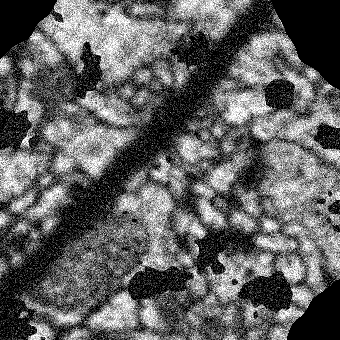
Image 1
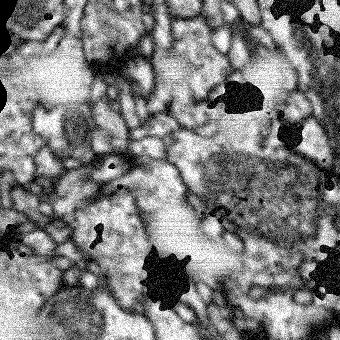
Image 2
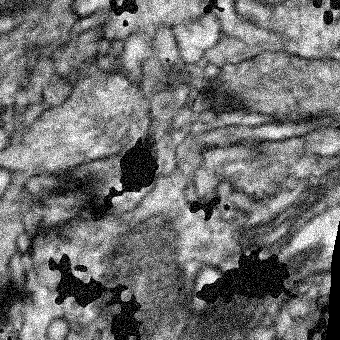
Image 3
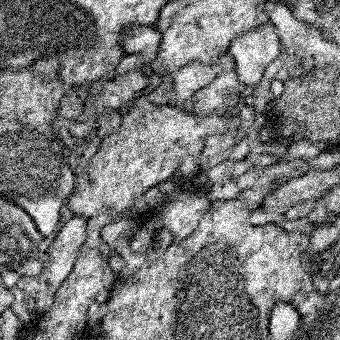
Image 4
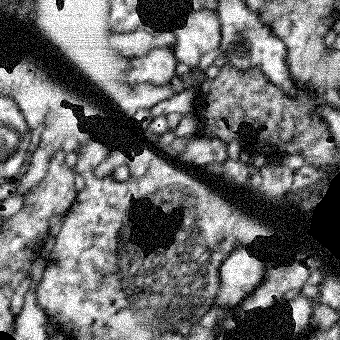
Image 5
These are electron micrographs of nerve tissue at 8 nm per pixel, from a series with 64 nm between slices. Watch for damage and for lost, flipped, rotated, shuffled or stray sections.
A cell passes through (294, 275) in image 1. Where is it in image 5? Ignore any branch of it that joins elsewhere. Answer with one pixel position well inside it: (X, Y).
(276, 178)

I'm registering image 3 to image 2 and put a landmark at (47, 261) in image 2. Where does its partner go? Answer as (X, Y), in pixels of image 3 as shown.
(22, 90)

